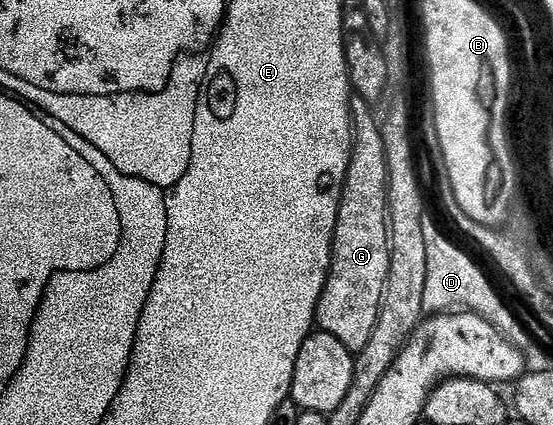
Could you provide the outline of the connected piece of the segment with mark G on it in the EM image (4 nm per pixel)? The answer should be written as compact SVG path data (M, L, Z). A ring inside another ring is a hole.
M352 94L351 122L353 124L353 142L351 160L343 186L343 196L339 202L339 216L335 226L335 241L331 244L331 271L327 275L327 284L319 298L315 310L315 322L318 330L329 333L353 353L358 353L369 345L373 329L379 320L379 311L383 307L383 292L387 289L389 261L391 260L391 240L389 238L389 212L387 210L387 162L385 161L385 141L380 120L375 120L372 104Z

